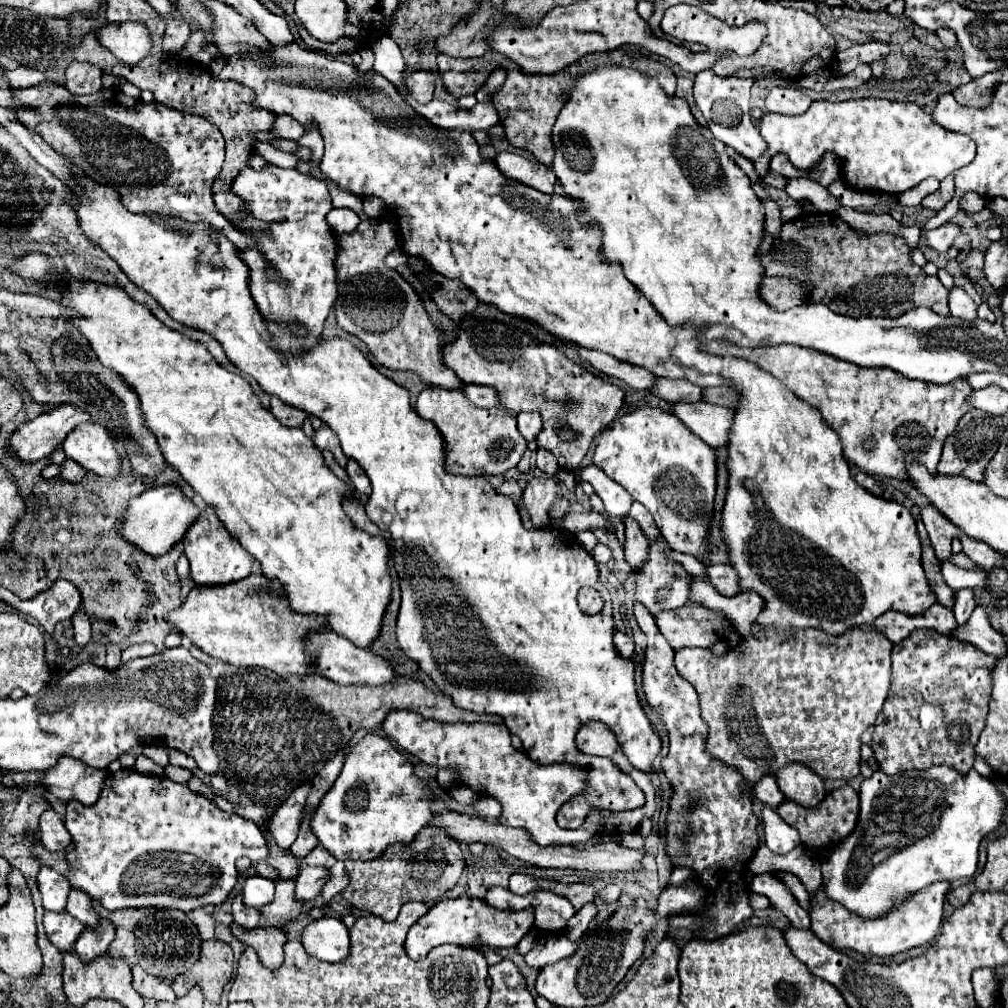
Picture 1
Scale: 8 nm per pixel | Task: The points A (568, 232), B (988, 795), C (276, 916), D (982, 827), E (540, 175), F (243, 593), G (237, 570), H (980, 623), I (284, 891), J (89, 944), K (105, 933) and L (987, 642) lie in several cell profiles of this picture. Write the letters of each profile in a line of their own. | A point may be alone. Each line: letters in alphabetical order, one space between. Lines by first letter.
A
B D
C I
E
F
G
H L
J K

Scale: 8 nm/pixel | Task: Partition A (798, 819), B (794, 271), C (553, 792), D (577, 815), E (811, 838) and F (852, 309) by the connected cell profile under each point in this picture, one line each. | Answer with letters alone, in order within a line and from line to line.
A E
B F
C
D

